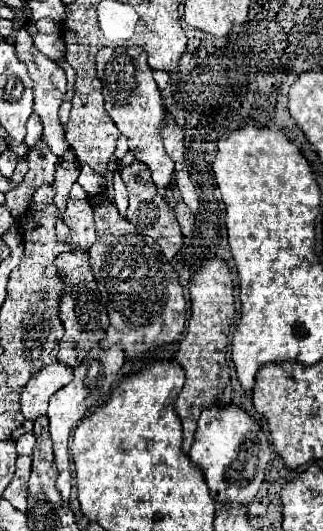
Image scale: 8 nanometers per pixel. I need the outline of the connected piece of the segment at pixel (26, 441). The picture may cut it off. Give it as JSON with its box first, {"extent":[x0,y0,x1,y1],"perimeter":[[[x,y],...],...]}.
{"extent":[16,432,34,456],"perimeter":[[[32,432],[22,434],[22,436],[16,440],[16,448],[18,448],[18,454],[30,456],[30,454],[32,454],[32,448],[34,448],[34,434],[32,434]]]}

